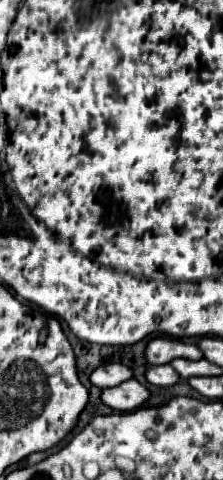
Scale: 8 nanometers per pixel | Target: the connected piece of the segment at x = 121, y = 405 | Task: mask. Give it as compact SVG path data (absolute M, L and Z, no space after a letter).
M128 379L112 389L102 389L102 403L116 411L134 411L148 399L148 389L136 379Z

